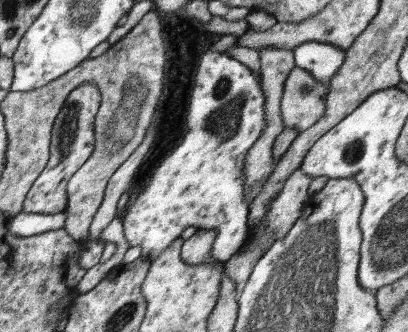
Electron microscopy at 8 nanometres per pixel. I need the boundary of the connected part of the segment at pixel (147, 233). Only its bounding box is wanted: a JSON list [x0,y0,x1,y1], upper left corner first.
[123,50,265,263]

